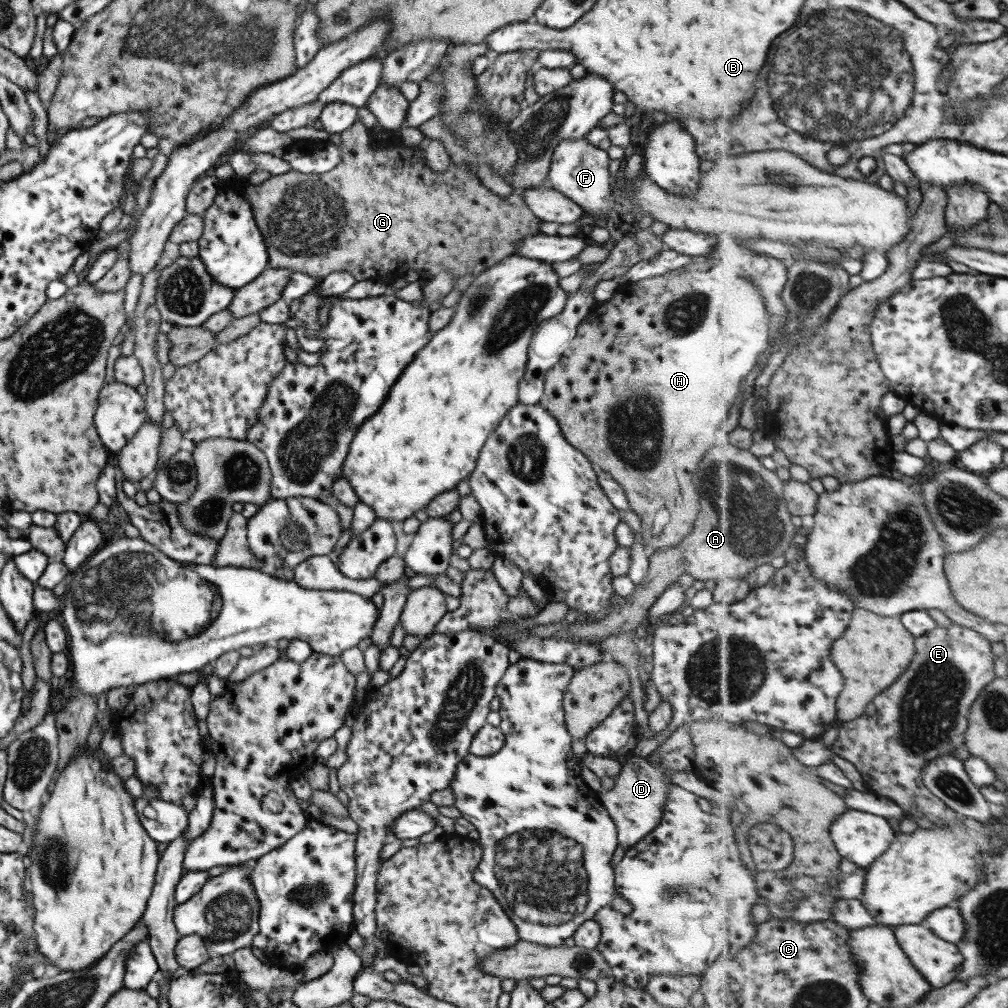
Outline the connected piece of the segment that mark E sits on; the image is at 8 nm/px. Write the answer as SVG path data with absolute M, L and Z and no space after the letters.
M951 624L947 628L937 627L933 632L929 632L927 635L916 637L916 648L918 654L915 655L914 662L911 663L910 668L897 680L897 684L893 684L887 692L875 696L873 702L867 707L865 714L855 718L855 720L842 722L842 727L837 731L837 739L833 743L833 750L835 754L841 758L851 762L861 774L863 782L866 786L869 786L875 793L890 799L896 803L903 811L910 816L910 820L923 820L923 824L927 824L927 820L932 823L937 823L939 820L943 824L963 824L964 816L961 816L956 810L949 808L923 781L923 770L927 765L927 762L939 758L943 754L955 754L959 746L965 744L965 732L969 728L969 714L971 714L971 706L975 704L975 700L979 698L979 694L983 692L983 689L993 682L997 678L995 673L995 656L991 652L991 641L987 640L987 636L983 636L977 632L977 630L971 630L971 628L965 628L961 624Z

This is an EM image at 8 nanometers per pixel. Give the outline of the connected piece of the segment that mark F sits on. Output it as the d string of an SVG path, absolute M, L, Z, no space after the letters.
M585 138L577 140L559 140L551 152L549 172L546 183L550 189L565 195L569 200L581 206L582 210L595 220L606 220L611 214L612 174L607 171L609 157L606 151L597 148Z

